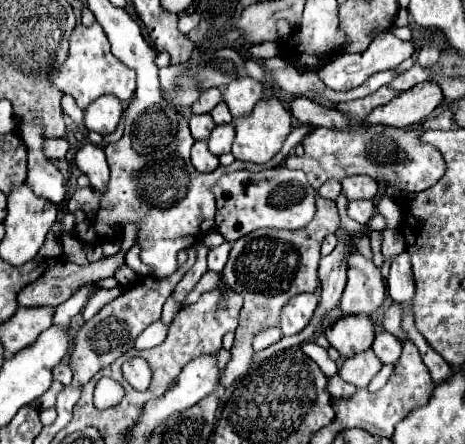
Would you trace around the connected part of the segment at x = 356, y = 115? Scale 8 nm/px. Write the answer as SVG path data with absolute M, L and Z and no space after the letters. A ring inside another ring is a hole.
M381 87L379 91L375 91L373 95L367 95L363 99L353 99L353 101L345 101L345 103L337 103L337 109L343 111L349 117L349 127L347 129L325 129L325 127L315 127L305 139L303 139L303 149L305 153L301 157L293 155L285 161L285 165L289 169L301 169L307 173L309 183L319 189L325 181L329 179L345 179L351 175L369 175L375 181L393 187L395 191L401 193L421 193L429 187L433 187L445 173L445 159L443 155L429 143L421 143L421 135L423 129L421 125L409 125L409 127L385 127L385 125L363 125L363 119L369 115L369 111L373 111L375 107L381 107L385 103L389 103L393 97L397 97L401 91L395 91L391 87Z

